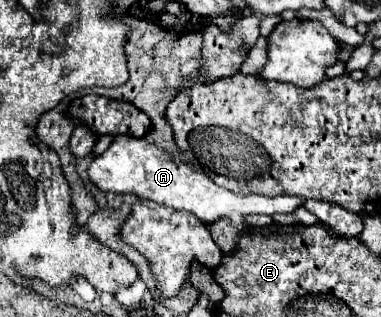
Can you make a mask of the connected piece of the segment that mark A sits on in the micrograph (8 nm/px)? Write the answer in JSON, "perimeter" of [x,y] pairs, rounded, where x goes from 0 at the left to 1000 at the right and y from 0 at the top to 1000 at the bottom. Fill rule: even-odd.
{"perimeter":[[[307,429],[302,448],[260,486],[234,517],[234,562],[239,574],[281,606],[312,606],[312,612],[354,612],[375,631],[402,631],[423,650],[444,650],[459,662],[491,662],[512,675],[533,707],[554,707],[575,688],[606,681],[606,675],[727,675],[727,669],[774,669],[785,650],[801,644],[801,625],[790,618],[680,618],[680,612],[648,612],[627,618],[585,587],[570,587],[549,555],[522,543],[512,524],[475,511],[454,486],[412,467],[407,454],[381,448],[375,435],[349,429]]]}

